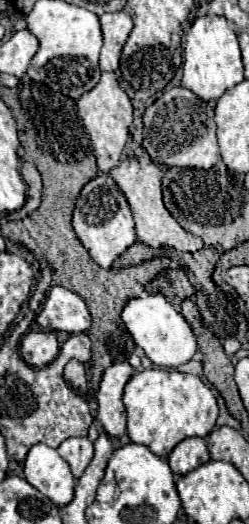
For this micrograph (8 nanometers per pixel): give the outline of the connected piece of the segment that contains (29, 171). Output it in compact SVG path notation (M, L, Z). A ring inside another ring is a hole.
M23 161L21 175L23 175L25 183L27 183L27 201L17 211L17 220L27 217L29 213L33 213L41 203L41 175L39 175L37 167L31 161Z

